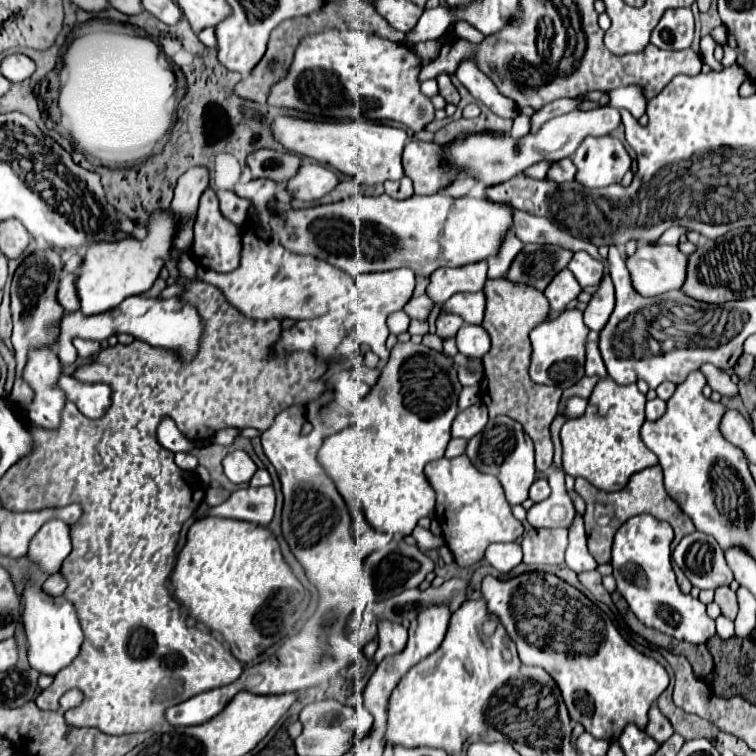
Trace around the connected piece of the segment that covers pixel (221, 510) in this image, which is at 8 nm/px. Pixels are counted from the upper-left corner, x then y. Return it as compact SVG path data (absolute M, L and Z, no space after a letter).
M273 486L265 488L241 488L233 492L223 504L207 510L205 516L221 516L247 520L261 526L267 526L273 520L275 512L275 490Z

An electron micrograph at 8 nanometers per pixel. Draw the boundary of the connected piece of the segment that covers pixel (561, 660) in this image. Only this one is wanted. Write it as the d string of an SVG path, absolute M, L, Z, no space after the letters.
M523 572L511 580L485 576L481 582L481 598L487 602L489 614L495 614L501 620L507 634L517 644L521 662L541 666L555 678L569 708L569 716L575 722L581 722L587 732L591 732L595 738L613 742L631 722L641 730L647 726L647 712L651 704L661 696L661 692L669 686L669 674L657 660L637 652L629 642L625 642L609 616L601 608L597 608L585 594L581 594L581 590L567 584L555 574Z

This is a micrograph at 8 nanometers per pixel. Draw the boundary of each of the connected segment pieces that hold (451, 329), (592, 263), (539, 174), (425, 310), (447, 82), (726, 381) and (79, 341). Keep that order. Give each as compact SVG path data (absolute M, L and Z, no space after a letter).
M447 310L439 312L439 318L437 318L437 336L439 338L455 336L461 326L463 326L463 318L459 314L453 314Z
M575 252L573 260L569 262L569 270L573 272L581 286L597 286L605 272L603 264L589 256L587 252Z
M541 160L539 164L535 164L535 166L529 166L529 168L525 170L525 174L527 174L527 176L531 176L531 178L537 178L537 180L541 180L541 178L545 178L545 174L551 170L551 164L555 164L555 162Z
M423 294L423 296L419 296L419 298L411 298L411 300L405 304L403 310L407 312L409 318L427 322L429 316L431 316L431 310L433 310L433 302Z
M439 74L437 76L437 84L439 84L439 94L449 102L449 104L459 104L459 92L453 86L449 74Z
M707 364L707 366L705 366L701 372L705 374L705 378L707 378L707 384L709 384L713 390L721 392L723 396L737 394L737 386L731 382L729 374L725 374L723 370L719 370L719 368L715 368L715 366Z
M73 338L73 346L79 350L81 358L89 358L101 350L101 342L97 340L83 340L83 338Z

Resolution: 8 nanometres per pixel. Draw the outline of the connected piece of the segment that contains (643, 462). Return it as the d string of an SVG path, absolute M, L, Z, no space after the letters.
M605 378L599 380L593 394L589 396L589 404L583 416L565 422L563 430L561 430L561 442L563 442L563 470L573 476L573 478L585 478L589 480L595 488L605 490L605 492L619 492L623 490L623 486L627 486L629 478L633 474L637 474L639 470L645 470L649 466L659 464L659 458L655 454L651 454L651 450L643 444L639 430L641 424L645 422L645 394L639 392L637 384L627 384L627 386L619 386L615 380Z

